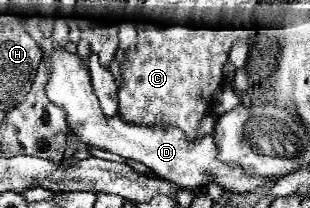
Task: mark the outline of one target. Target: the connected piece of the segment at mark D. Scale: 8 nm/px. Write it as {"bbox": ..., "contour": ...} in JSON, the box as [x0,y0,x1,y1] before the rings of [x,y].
{"bbox":[25,16,275,192],"contour":[[[27,16],[25,18],[27,32],[37,40],[43,54],[51,58],[51,76],[47,82],[47,96],[51,102],[63,106],[67,112],[67,124],[71,130],[89,146],[97,146],[101,150],[109,150],[113,154],[119,154],[123,158],[133,158],[151,168],[153,174],[157,174],[163,180],[169,180],[173,184],[179,184],[187,190],[201,190],[209,182],[215,182],[227,192],[259,192],[263,188],[271,188],[275,178],[267,176],[251,176],[247,174],[239,164],[227,164],[217,158],[217,146],[213,140],[213,134],[207,134],[195,142],[189,142],[181,130],[177,128],[157,128],[157,126],[137,126],[121,120],[121,116],[105,116],[99,100],[93,92],[91,76],[87,68],[79,62],[77,54],[69,54],[65,50],[53,48],[51,44],[51,30],[53,30],[53,18],[47,16]]]}

